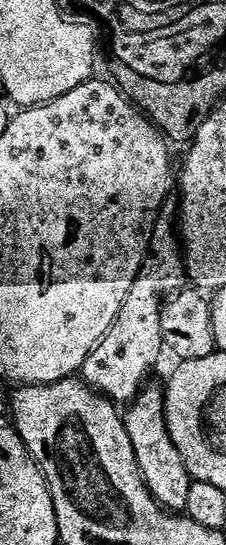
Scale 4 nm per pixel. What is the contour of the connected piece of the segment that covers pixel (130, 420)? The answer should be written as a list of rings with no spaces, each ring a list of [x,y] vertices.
[[[151,384],[141,388],[135,400],[127,405],[128,412],[123,415],[124,428],[130,434],[140,473],[152,497],[165,509],[184,510],[187,509],[190,477],[184,459],[178,454],[168,433],[168,423],[165,420],[165,389],[161,385],[159,388],[158,385]]]

